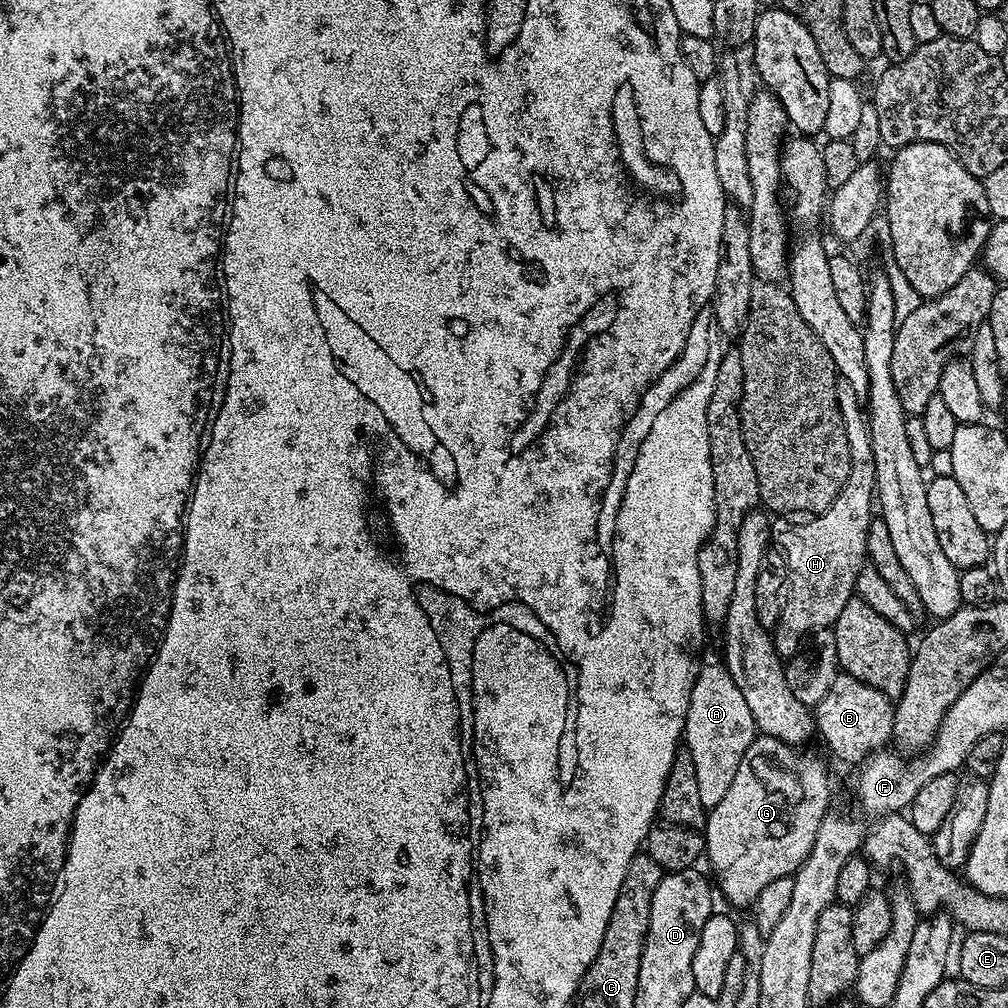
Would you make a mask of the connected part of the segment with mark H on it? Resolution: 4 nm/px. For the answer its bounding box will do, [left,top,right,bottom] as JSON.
[771,379,877,658]

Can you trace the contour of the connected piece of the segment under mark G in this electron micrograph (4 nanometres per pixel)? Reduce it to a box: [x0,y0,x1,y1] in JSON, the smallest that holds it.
[704,735,828,908]

